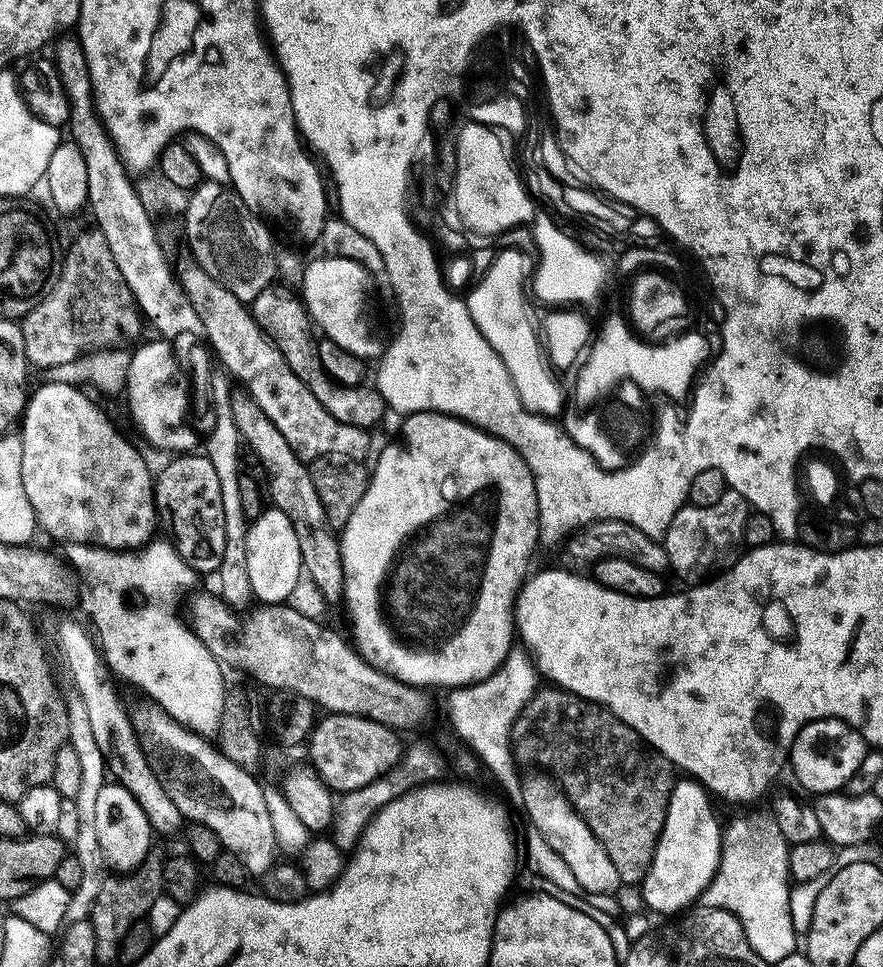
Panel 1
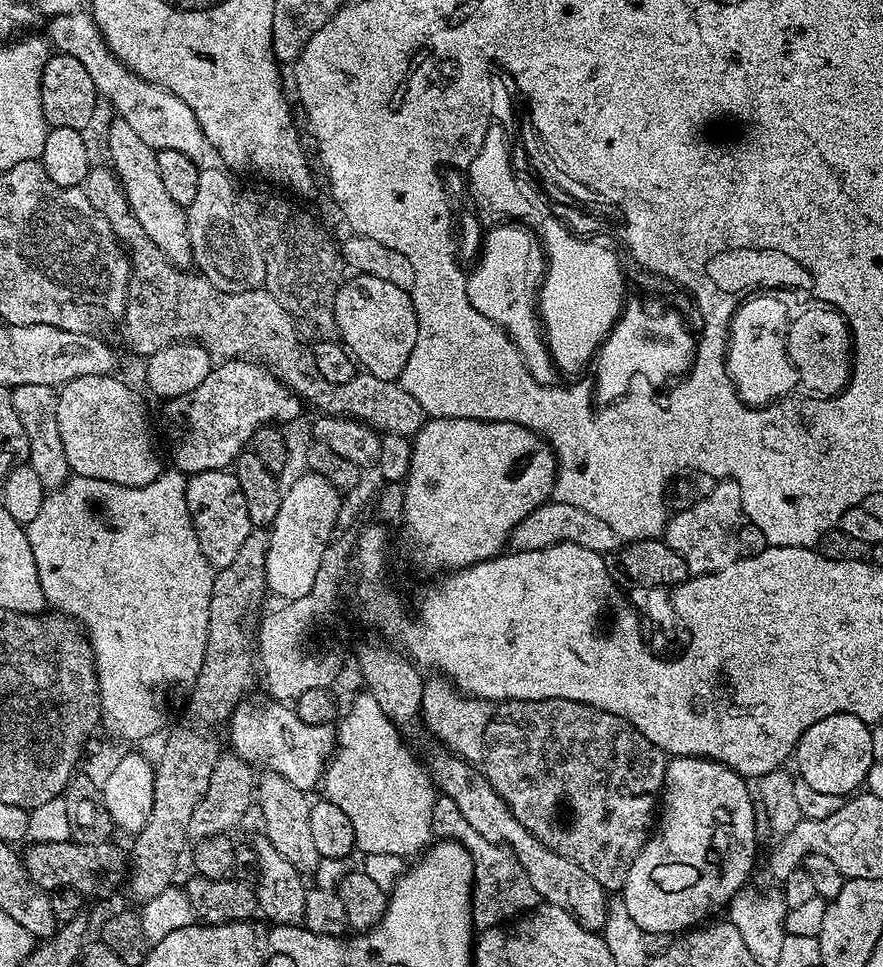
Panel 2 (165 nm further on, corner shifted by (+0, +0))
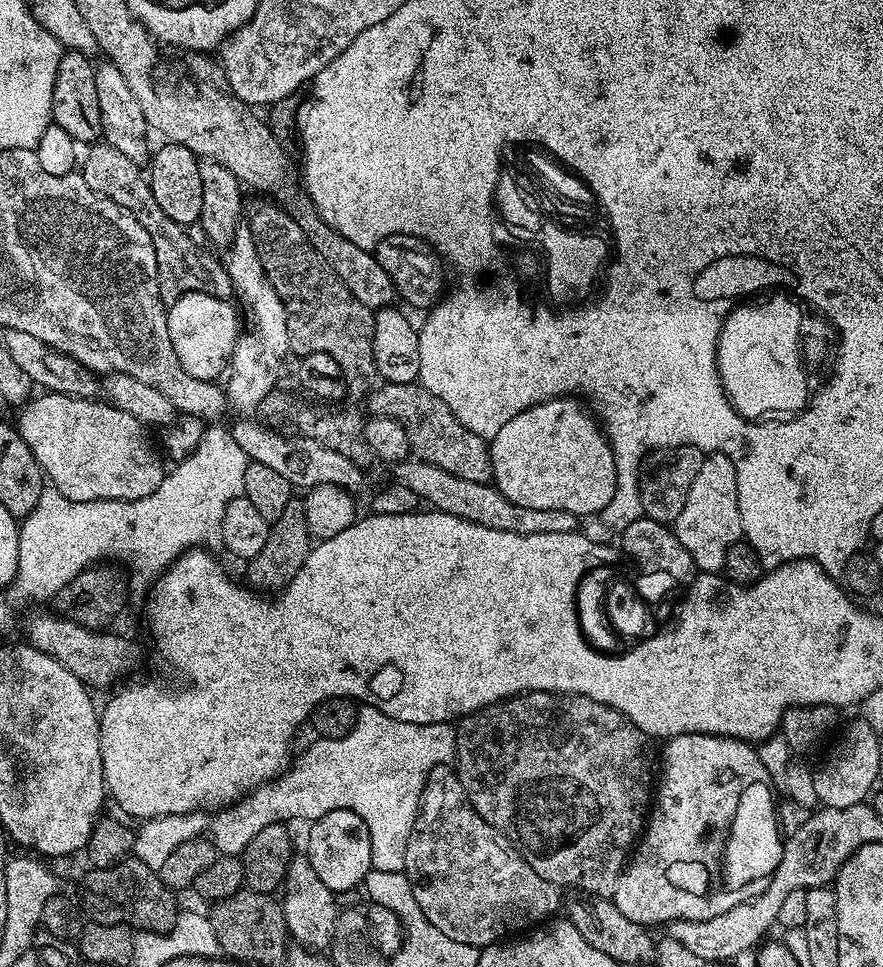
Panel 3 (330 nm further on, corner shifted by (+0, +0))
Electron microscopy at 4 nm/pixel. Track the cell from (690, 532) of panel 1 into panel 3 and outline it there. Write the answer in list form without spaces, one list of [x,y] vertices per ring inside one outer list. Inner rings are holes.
[[[721,452],[705,455],[702,470],[698,470],[698,478],[694,478],[694,486],[690,486],[686,506],[682,506],[682,514],[678,514],[674,525],[678,542],[686,546],[686,554],[694,558],[701,573],[719,573],[726,562],[726,550],[730,550],[730,546],[741,539],[741,503],[741,486],[736,477],[734,462],[730,462],[730,458]]]

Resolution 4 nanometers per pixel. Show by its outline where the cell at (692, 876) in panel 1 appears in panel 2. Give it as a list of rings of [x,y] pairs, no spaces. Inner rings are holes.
[[[673,756],[668,760],[658,823],[638,858],[634,858],[622,889],[622,899],[626,902],[626,910],[630,910],[630,918],[638,922],[645,934],[683,933],[709,919],[708,892],[735,894],[749,883],[752,859],[756,856],[758,808],[753,793],[752,796],[748,793],[748,784],[745,777],[726,765],[701,756]]]

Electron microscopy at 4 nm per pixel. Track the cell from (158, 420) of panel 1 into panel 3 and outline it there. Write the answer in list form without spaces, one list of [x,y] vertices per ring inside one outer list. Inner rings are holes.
[[[188,292],[171,301],[168,308],[168,333],[174,354],[178,356],[182,370],[196,380],[215,381],[225,375],[232,362],[238,331],[236,312],[228,303],[227,299],[211,296],[208,292]]]

